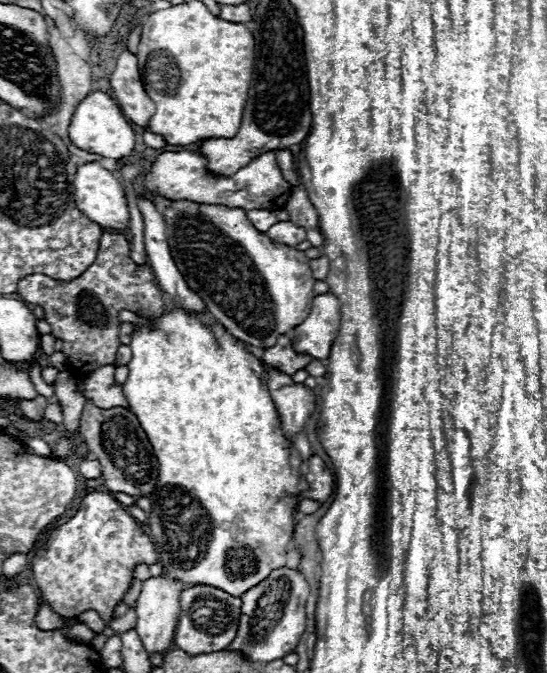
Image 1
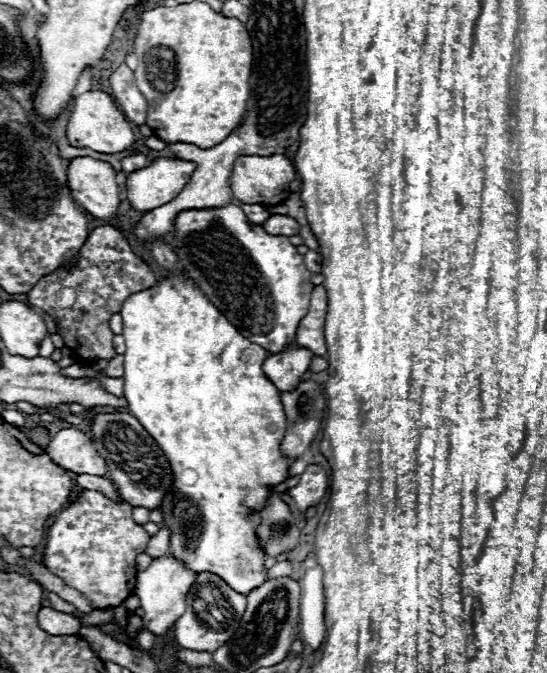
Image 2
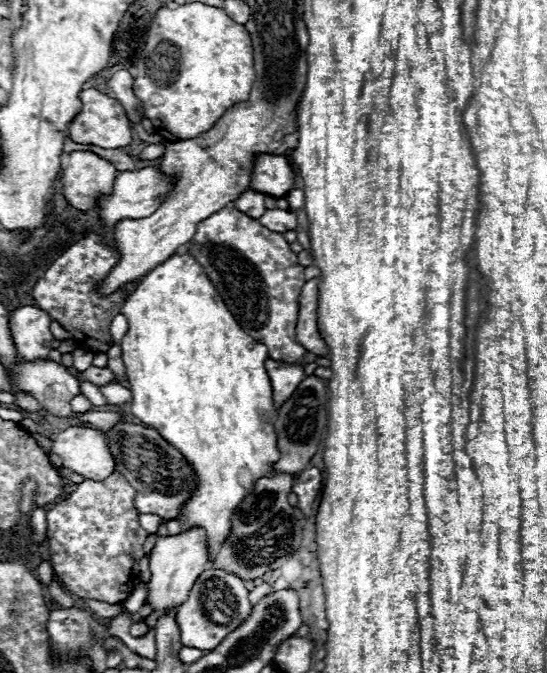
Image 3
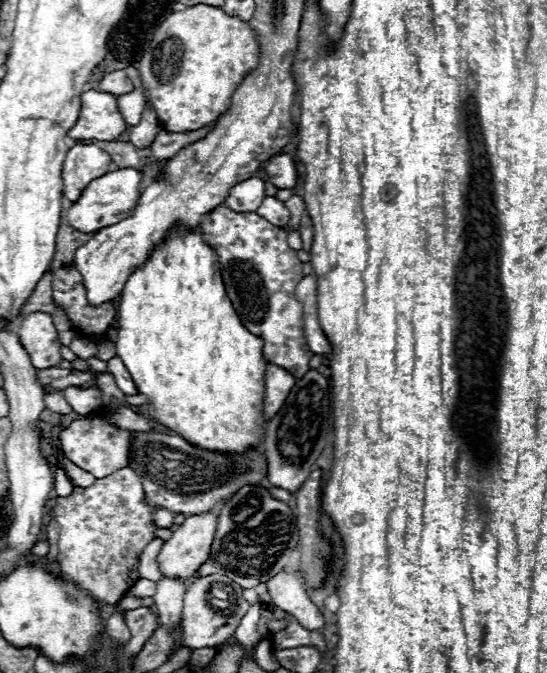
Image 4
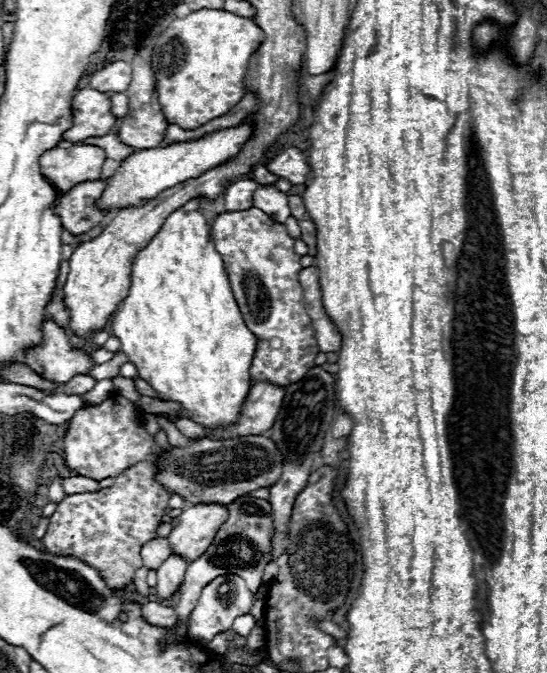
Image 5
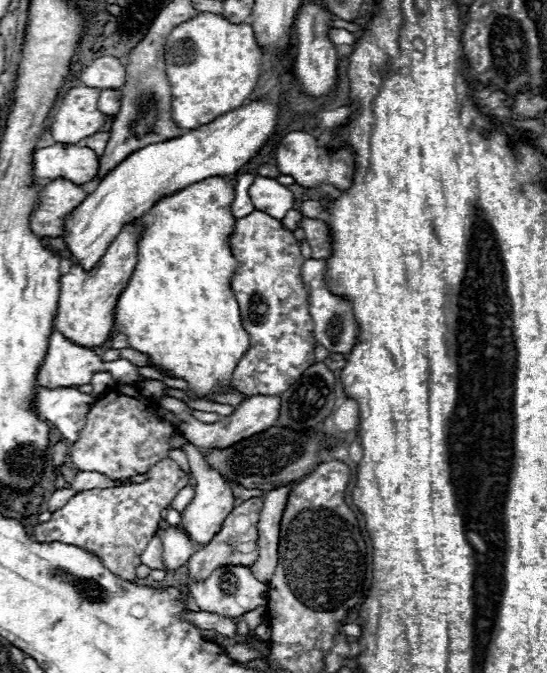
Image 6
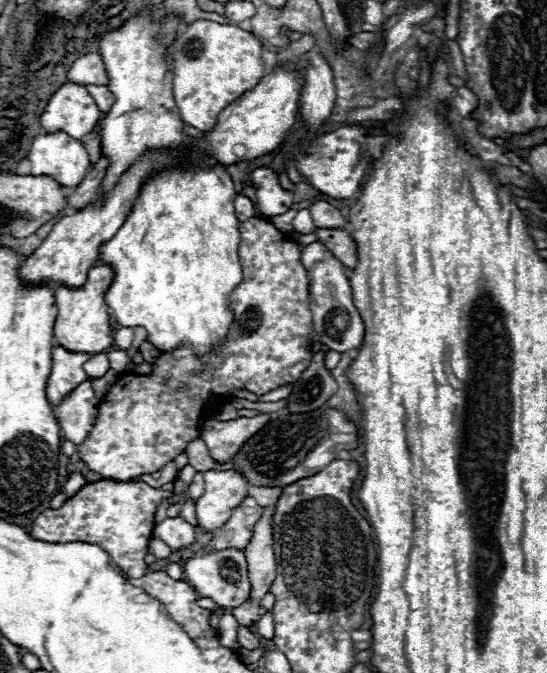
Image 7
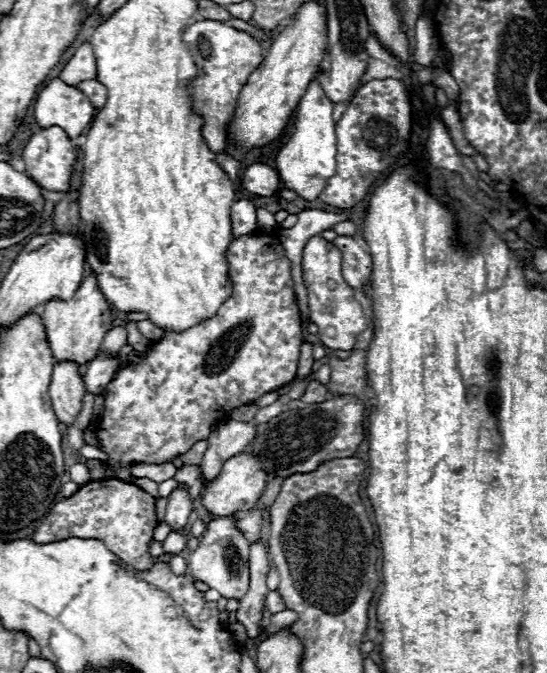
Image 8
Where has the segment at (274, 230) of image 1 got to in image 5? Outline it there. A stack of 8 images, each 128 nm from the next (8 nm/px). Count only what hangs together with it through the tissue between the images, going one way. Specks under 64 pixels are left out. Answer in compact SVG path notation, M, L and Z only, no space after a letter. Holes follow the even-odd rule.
M262 186L254 192L254 208L266 212L276 222L286 222L290 216L290 208L286 202L286 194L276 190L276 186Z

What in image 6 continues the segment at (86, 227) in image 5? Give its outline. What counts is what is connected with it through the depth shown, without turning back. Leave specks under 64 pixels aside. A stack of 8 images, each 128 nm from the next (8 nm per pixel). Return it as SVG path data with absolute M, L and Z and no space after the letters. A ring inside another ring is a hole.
M48 180L38 188L40 206L30 218L30 228L40 236L62 236L64 218L86 198L86 192L68 180Z

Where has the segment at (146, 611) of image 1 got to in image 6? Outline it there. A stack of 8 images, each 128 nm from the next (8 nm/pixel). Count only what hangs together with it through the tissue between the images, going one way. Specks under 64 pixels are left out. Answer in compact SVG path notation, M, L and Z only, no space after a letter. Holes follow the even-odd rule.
M184 444L182 450L186 452L188 456L188 462L190 462L190 468L192 468L192 474L194 474L194 480L196 480L196 488L194 488L194 498L192 502L186 506L186 510L182 512L182 520L178 522L180 528L186 530L186 534L190 536L190 540L194 544L202 544L206 546L214 534L222 528L222 522L224 518L230 514L230 510L234 508L234 496L232 496L232 488L228 486L228 482L214 470L208 470L206 464L204 464L204 458L198 454L198 446L194 444Z

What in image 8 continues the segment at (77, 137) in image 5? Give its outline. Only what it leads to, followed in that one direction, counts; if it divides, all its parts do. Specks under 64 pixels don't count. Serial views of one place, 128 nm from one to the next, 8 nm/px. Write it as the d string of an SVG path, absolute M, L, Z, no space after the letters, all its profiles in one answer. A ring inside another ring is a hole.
M58 78L44 86L34 104L34 116L42 128L60 126L70 138L76 138L90 128L94 112L96 108L86 94Z

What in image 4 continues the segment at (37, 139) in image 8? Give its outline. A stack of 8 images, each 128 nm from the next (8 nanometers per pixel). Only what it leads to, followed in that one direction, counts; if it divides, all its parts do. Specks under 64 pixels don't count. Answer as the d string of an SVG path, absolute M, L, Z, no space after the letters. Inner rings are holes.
M76 144L70 148L62 164L64 196L70 202L76 202L94 178L110 172L110 162L110 156L94 144Z

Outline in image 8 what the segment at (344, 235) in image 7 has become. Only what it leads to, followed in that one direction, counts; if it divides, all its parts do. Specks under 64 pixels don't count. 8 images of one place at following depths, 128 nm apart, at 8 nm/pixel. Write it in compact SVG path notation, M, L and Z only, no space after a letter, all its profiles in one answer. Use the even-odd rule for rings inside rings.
M336 236L332 240L332 244L342 254L342 274L346 278L346 282L352 288L362 290L362 286L368 280L370 270L372 270L372 258L370 258L370 254L364 250L364 246L360 246L350 236Z

